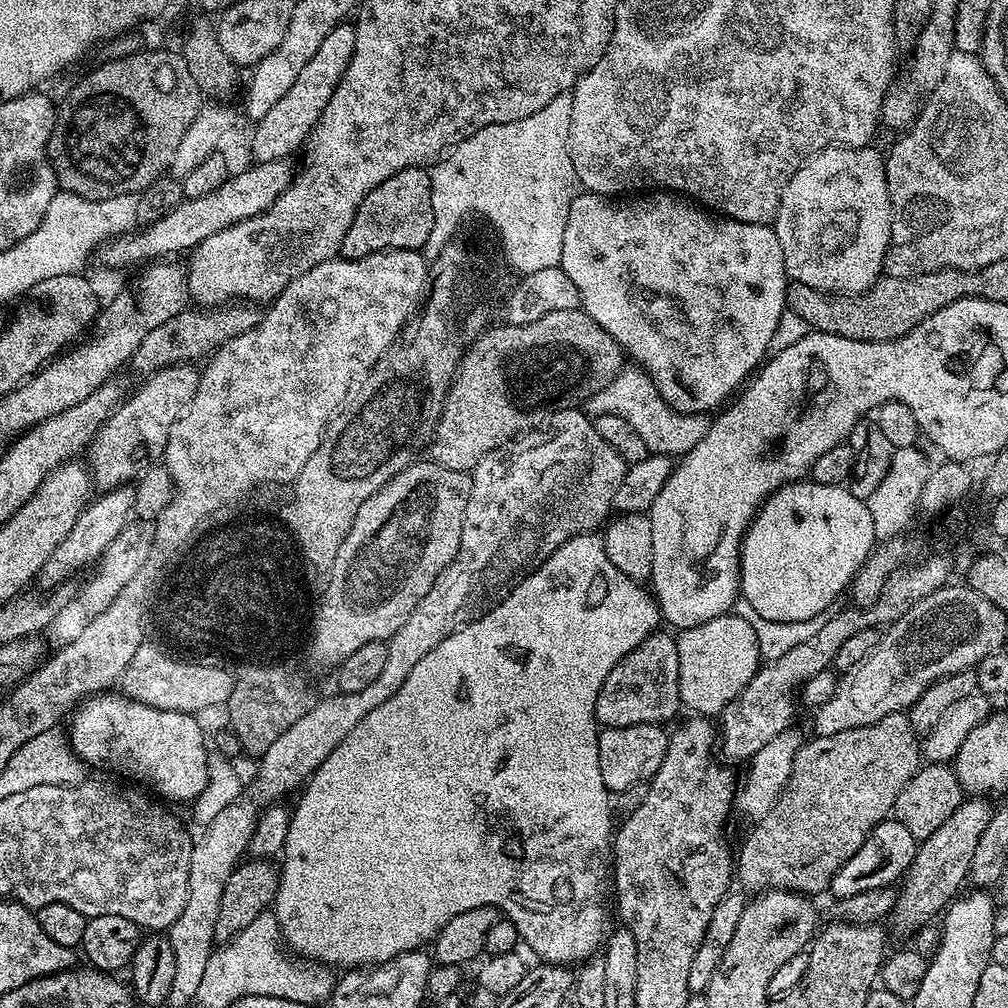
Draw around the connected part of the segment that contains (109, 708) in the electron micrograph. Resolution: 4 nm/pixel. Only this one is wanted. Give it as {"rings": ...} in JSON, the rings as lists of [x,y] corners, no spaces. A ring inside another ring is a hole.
{"rings":[[[107,690],[89,696],[71,713],[72,725],[66,728],[66,735],[78,759],[85,765],[92,767],[93,764],[96,768],[109,768],[120,776],[129,776],[137,780],[132,782],[147,786],[165,801],[195,800],[206,786],[210,751],[209,745],[204,745],[204,732],[196,721],[199,719],[191,712],[158,710],[114,693]]]}

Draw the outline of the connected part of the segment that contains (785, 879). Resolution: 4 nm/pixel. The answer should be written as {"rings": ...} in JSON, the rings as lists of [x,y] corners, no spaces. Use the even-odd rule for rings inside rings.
{"rings":[[[895,712],[889,716],[883,716],[881,720],[870,726],[858,726],[854,730],[842,730],[838,734],[830,734],[829,736],[813,735],[811,738],[805,739],[804,744],[798,750],[798,754],[794,754],[794,770],[786,782],[786,790],[782,790],[778,802],[774,802],[774,810],[770,810],[770,814],[766,814],[761,820],[755,821],[753,828],[756,829],[745,838],[740,852],[738,848],[734,868],[738,873],[739,883],[741,880],[745,884],[745,886],[743,885],[745,889],[753,888],[753,893],[756,894],[765,890],[787,890],[801,894],[827,893],[831,889],[832,879],[836,871],[850,858],[854,858],[854,854],[858,854],[862,842],[866,842],[866,838],[874,830],[874,826],[878,826],[883,820],[887,820],[893,815],[898,794],[902,794],[906,782],[910,782],[910,778],[916,776],[916,772],[921,766],[922,740],[904,712]]]}

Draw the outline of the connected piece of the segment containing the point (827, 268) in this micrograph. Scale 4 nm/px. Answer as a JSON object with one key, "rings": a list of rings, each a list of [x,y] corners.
{"rings":[[[872,146],[824,148],[820,152],[815,152],[813,156],[806,160],[790,178],[790,182],[786,182],[786,186],[782,190],[780,205],[776,211],[774,227],[778,234],[778,242],[782,246],[784,269],[795,283],[817,288],[819,292],[825,294],[859,294],[871,288],[880,279],[884,272],[884,260],[888,257],[888,245],[892,242],[892,203],[890,202],[890,190],[888,189],[888,179],[884,169],[885,157],[883,155],[879,156],[874,149],[875,147]]]}

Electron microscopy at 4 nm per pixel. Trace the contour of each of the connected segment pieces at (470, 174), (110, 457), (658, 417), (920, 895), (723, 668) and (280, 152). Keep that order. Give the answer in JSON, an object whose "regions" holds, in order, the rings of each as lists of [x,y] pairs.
{"regions":[[[[563,92],[558,94],[558,98],[546,102],[538,114],[518,122],[486,126],[435,161],[430,168],[434,226],[430,230],[430,238],[426,238],[424,243],[423,255],[429,261],[436,260],[449,241],[449,234],[454,234],[457,221],[469,213],[483,213],[489,216],[493,224],[499,225],[503,233],[503,245],[499,251],[513,273],[527,274],[534,270],[560,267],[562,234],[566,230],[570,206],[578,195],[576,171],[570,158],[571,117],[572,93]]],[[[185,362],[151,373],[136,393],[129,395],[98,430],[86,449],[87,467],[97,489],[107,490],[135,481],[149,466],[163,457],[174,422],[184,415],[198,390],[200,372]]],[[[636,366],[624,369],[628,376],[616,376],[610,386],[598,390],[598,394],[584,401],[582,408],[589,417],[595,418],[602,414],[618,414],[618,418],[628,416],[626,422],[630,422],[630,426],[636,424],[634,430],[642,442],[646,442],[649,453],[656,455],[657,452],[660,456],[683,458],[687,452],[694,450],[694,446],[698,446],[698,442],[702,442],[702,438],[706,438],[710,423],[707,415],[674,410],[660,397],[654,382],[643,370]]],[[[966,798],[960,803],[958,810],[954,810],[954,814],[950,814],[950,818],[946,818],[946,822],[942,822],[942,826],[934,830],[934,834],[930,834],[930,838],[919,841],[914,862],[902,880],[904,889],[899,889],[896,906],[890,917],[891,923],[896,923],[898,931],[915,933],[924,925],[935,921],[935,916],[937,915],[937,919],[961,895],[968,880],[978,838],[985,833],[994,813],[993,805],[988,805],[984,800],[987,799]]],[[[729,614],[710,618],[710,622],[702,622],[702,626],[685,628],[676,636],[678,646],[678,682],[680,683],[680,702],[685,709],[693,708],[693,713],[705,718],[715,717],[723,712],[724,707],[747,686],[750,678],[762,666],[762,657],[758,638],[754,634],[754,626],[746,622],[746,618]]],[[[351,23],[337,24],[326,34],[322,46],[318,46],[314,58],[306,62],[294,81],[294,86],[286,90],[286,94],[270,109],[266,118],[255,123],[256,133],[252,136],[252,152],[257,161],[274,160],[291,157],[291,152],[299,153],[305,147],[313,128],[320,123],[322,114],[342,78],[346,74],[346,66],[350,66],[350,58],[354,54],[354,38],[356,29]]]]}

